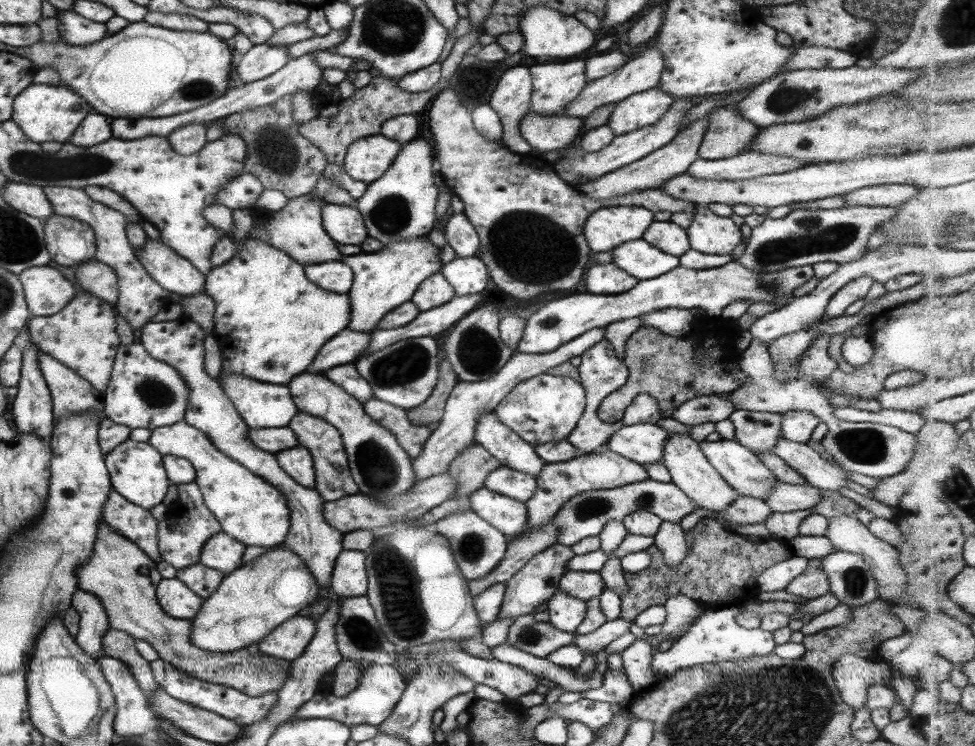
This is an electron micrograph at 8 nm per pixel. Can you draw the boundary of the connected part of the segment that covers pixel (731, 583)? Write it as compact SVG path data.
M709 517L700 518L685 534L686 558L682 558L682 562L668 566L658 547L650 546L646 551L650 553L652 562L646 566L646 570L624 573L628 590L621 598L622 620L635 622L638 614L649 606L663 605L671 596L678 594L699 601L705 608L740 606L748 601L759 601L757 580L762 571L794 555L786 541L772 538L761 543L750 542L730 532L722 526L722 522Z

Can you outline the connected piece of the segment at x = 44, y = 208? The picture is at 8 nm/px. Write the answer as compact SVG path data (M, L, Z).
M9 181L2 194L9 206L42 223L53 216L50 200L42 187L34 186L32 183Z

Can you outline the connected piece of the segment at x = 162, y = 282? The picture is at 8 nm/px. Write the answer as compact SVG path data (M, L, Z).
M147 238L142 250L134 252L147 274L164 290L180 296L194 296L206 292L203 287L207 278L160 240Z

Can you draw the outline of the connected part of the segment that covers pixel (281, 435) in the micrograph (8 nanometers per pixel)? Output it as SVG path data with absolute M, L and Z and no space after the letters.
M248 428L248 439L259 449L275 454L298 446L298 437L291 428Z

